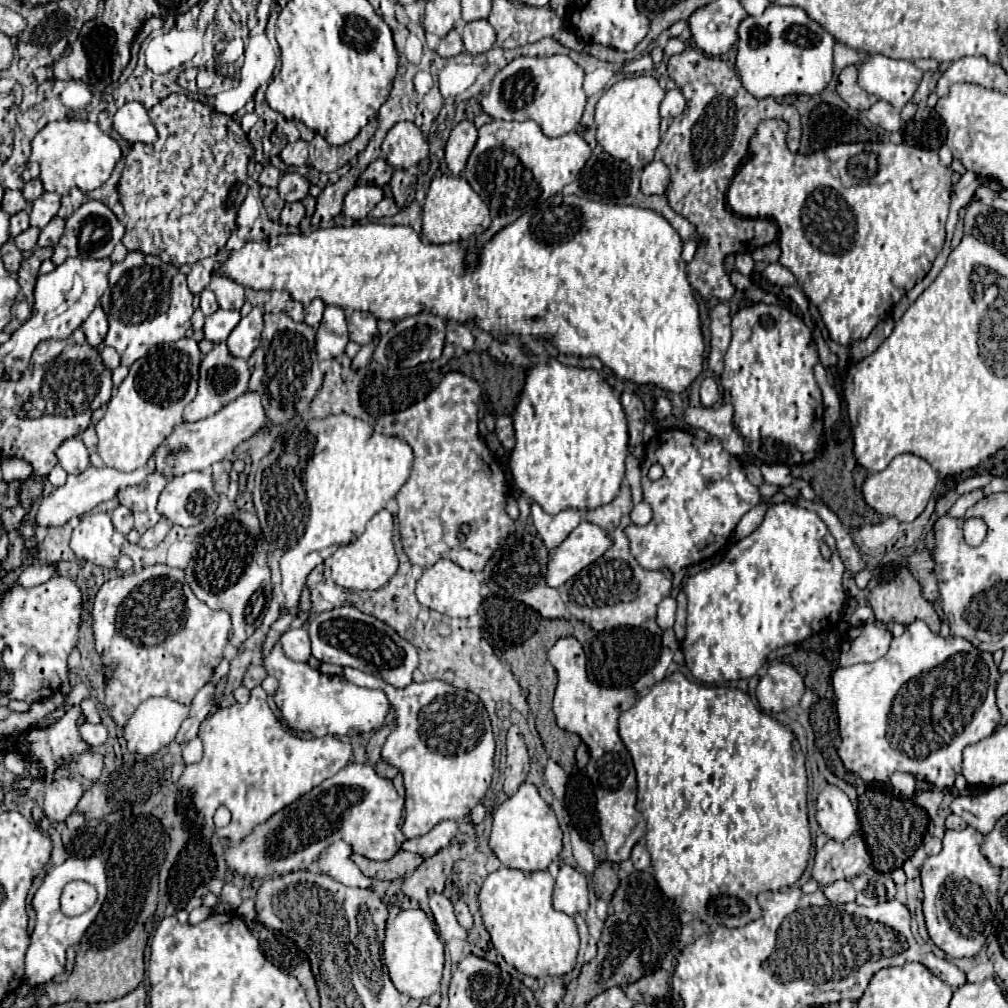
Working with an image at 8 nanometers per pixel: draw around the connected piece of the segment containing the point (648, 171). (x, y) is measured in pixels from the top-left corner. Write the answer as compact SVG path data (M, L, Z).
M653 160L641 174L641 192L645 196L663 196L669 186L669 170L661 160Z

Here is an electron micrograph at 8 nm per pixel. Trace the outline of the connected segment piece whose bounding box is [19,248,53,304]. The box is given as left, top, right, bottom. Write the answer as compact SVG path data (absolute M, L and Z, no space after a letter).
M37 248L27 260L21 262L19 286L21 286L21 294L25 296L29 304L33 304L33 290L35 290L35 282L39 276L39 266L43 260L51 258L51 254L53 254L53 248Z

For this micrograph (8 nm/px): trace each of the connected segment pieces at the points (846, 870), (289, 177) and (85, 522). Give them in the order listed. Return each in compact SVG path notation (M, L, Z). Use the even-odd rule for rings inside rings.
M859 834L845 842L829 840L815 854L813 880L821 886L829 886L837 880L853 880L869 868L869 854Z
M287 172L283 174L277 190L279 190L281 200L299 202L309 194L309 180L297 172Z
M85 514L81 516L81 524L73 530L71 550L77 558L85 558L87 562L99 564L103 568L113 568L119 558L119 548L111 542L113 524L109 514Z

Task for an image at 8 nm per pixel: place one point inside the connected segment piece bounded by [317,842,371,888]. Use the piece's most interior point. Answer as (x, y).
(335, 862)

